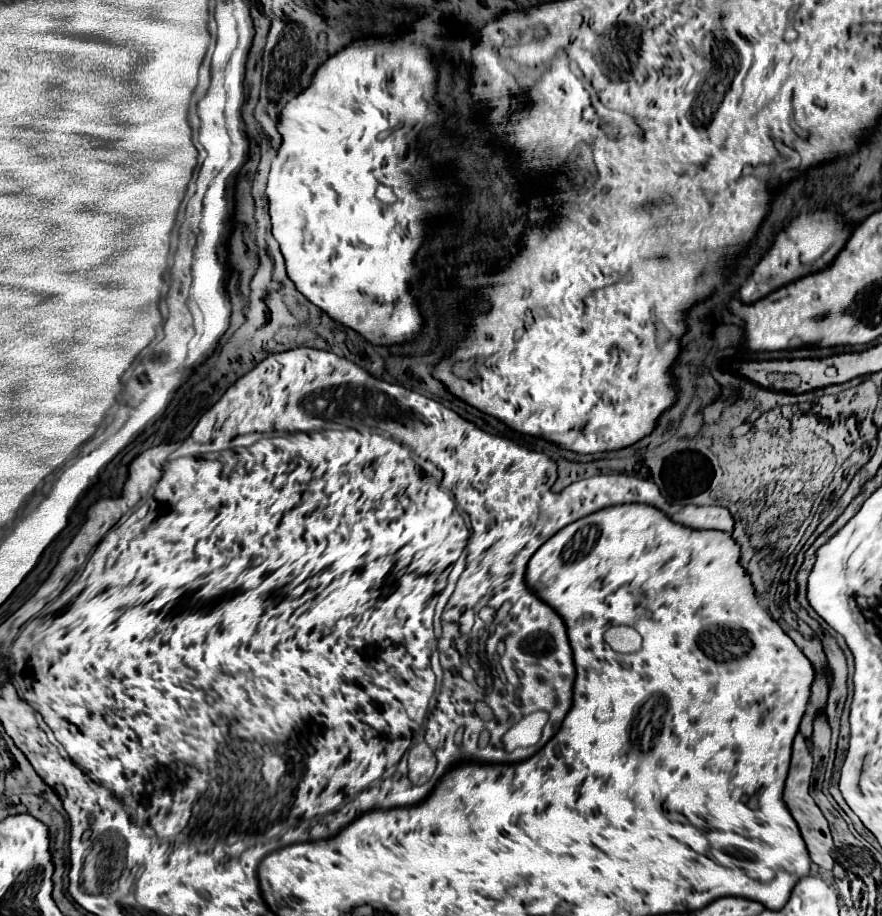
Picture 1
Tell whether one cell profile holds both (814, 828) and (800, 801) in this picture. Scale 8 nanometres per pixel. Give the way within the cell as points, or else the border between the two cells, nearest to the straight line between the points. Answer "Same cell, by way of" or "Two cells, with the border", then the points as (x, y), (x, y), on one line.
Same cell, by way of (810, 815)

